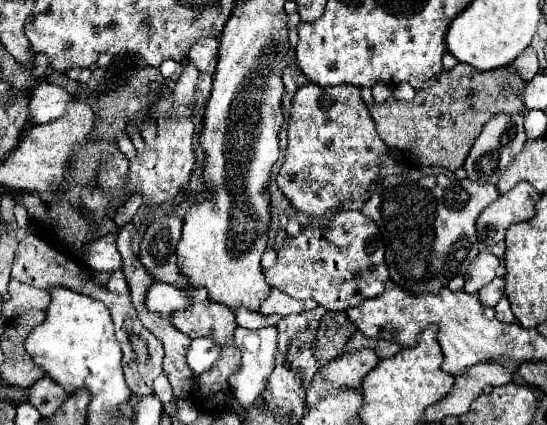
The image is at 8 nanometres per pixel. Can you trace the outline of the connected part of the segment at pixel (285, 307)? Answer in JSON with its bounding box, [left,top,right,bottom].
[259,289,317,317]

